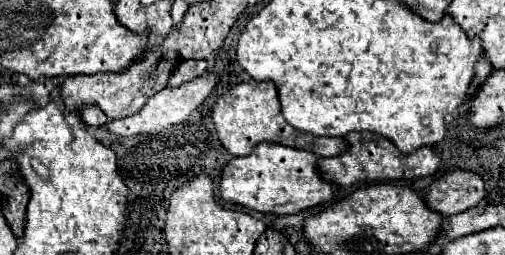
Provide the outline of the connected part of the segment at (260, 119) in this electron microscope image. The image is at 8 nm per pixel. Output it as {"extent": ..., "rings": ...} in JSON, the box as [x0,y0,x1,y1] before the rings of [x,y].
{"extent":[212,82,346,156],"rings":[[[240,82],[228,92],[224,92],[214,108],[212,108],[212,122],[218,130],[218,138],[222,146],[232,154],[232,156],[246,156],[252,152],[252,148],[260,142],[276,142],[276,144],[286,144],[290,148],[300,148],[300,150],[310,150],[316,156],[336,156],[344,152],[346,142],[342,138],[328,138],[328,136],[310,136],[306,132],[294,130],[282,116],[280,112],[280,102],[278,102],[278,92],[272,82]]]}

